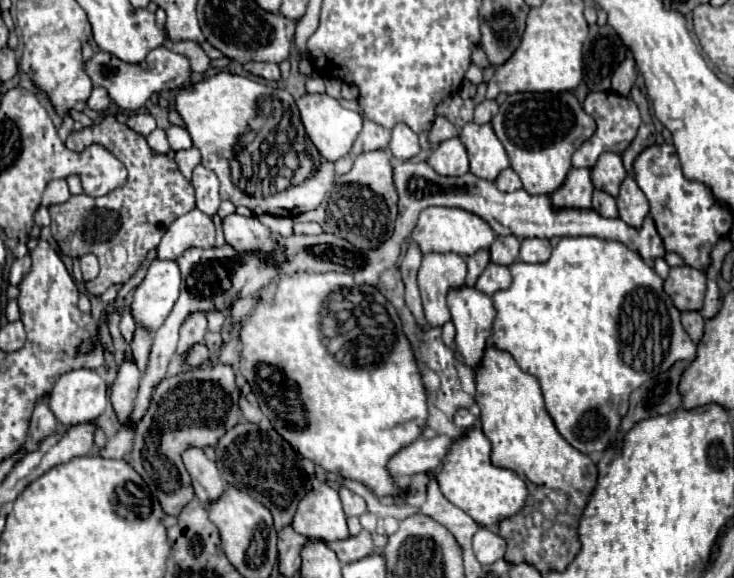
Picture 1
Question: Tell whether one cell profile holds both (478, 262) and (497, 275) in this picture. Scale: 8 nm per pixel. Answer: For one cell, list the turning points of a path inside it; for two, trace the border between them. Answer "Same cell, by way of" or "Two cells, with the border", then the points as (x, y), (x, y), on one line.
Two cells, with the border (475, 287), (479, 276), (492, 263)

